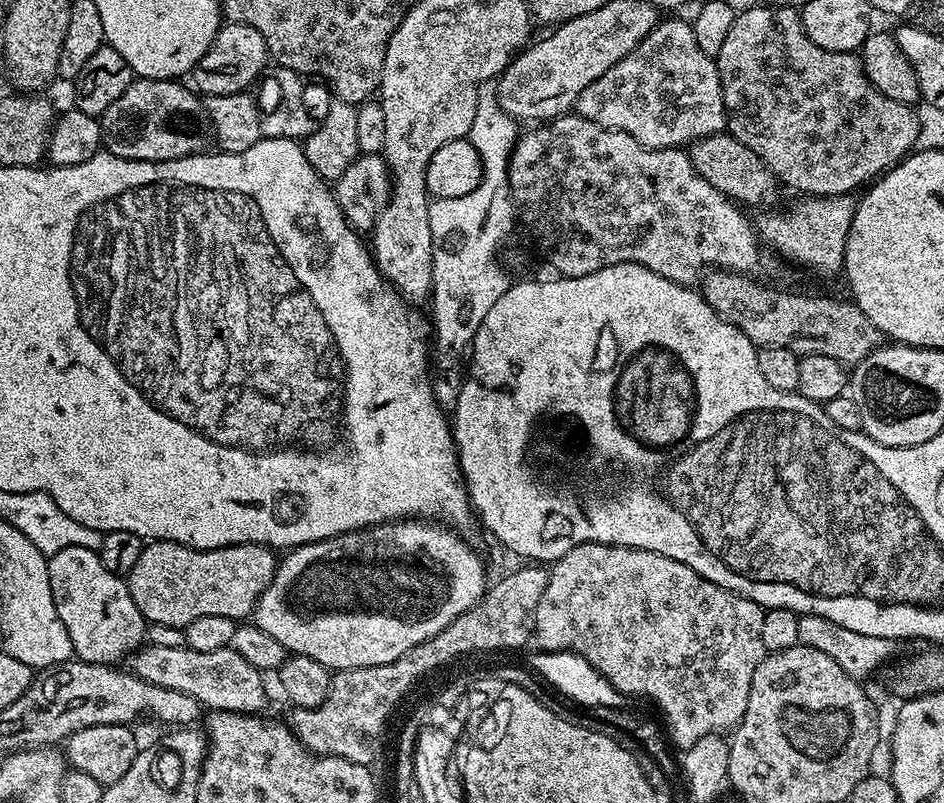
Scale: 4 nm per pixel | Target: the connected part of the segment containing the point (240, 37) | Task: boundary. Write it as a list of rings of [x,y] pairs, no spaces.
[[[228,22],[216,31],[214,42],[210,42],[210,50],[202,54],[202,58],[192,69],[190,80],[193,80],[191,83],[195,91],[205,97],[243,92],[253,87],[251,84],[259,78],[264,63],[269,63],[269,60],[266,38],[262,38],[262,34],[254,30],[254,26]]]

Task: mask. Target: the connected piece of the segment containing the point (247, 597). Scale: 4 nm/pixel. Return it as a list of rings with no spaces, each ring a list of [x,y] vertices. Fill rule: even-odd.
[[[153,540],[145,543],[142,554],[138,554],[138,562],[134,562],[134,570],[128,572],[126,583],[130,598],[134,598],[134,606],[138,606],[148,624],[184,629],[194,622],[194,618],[203,618],[205,614],[219,614],[222,618],[244,622],[255,613],[258,598],[262,598],[266,586],[270,586],[277,563],[277,553],[267,544],[231,544],[203,552],[200,548],[182,546],[178,542]]]

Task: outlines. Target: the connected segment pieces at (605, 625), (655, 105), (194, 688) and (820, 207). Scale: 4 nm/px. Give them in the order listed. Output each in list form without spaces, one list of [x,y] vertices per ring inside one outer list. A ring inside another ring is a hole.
[[[583,544],[574,546],[574,550],[562,554],[562,558],[558,558],[548,568],[546,590],[542,593],[542,599],[538,601],[538,610],[536,611],[534,644],[537,644],[535,646],[537,649],[546,652],[573,652],[574,655],[580,655],[620,692],[621,697],[645,696],[646,699],[653,700],[660,707],[661,714],[664,715],[663,723],[670,733],[671,743],[677,749],[680,747],[680,750],[686,750],[690,746],[694,746],[694,742],[698,742],[698,738],[724,734],[735,729],[743,715],[746,714],[754,672],[766,655],[762,646],[764,613],[765,609],[754,603],[753,600],[748,600],[746,597],[738,595],[737,592],[727,592],[722,586],[702,578],[690,566],[686,566],[674,558],[666,558],[662,554],[654,554],[650,550],[638,550],[626,546]]]
[[[678,18],[661,19],[635,50],[579,95],[575,111],[603,128],[626,132],[652,149],[680,148],[727,125],[716,61],[699,49],[691,23]]]
[[[148,644],[131,653],[130,671],[154,686],[198,698],[198,702],[208,710],[256,714],[263,709],[260,707],[264,704],[265,677],[230,646],[222,650],[194,650],[187,646]]]
[[[805,195],[803,198],[797,199],[800,200],[797,204],[792,204],[789,206],[785,212],[772,212],[776,210],[768,210],[763,213],[764,217],[759,221],[758,219],[755,221],[754,227],[763,243],[765,245],[768,244],[773,248],[774,251],[777,252],[778,255],[781,256],[784,260],[793,260],[796,264],[801,264],[804,268],[809,268],[812,272],[821,272],[822,275],[828,276],[831,272],[839,273],[844,266],[844,251],[846,250],[846,238],[850,234],[850,222],[854,218],[854,210],[856,209],[856,200],[853,199],[851,195],[847,196],[809,196]]]

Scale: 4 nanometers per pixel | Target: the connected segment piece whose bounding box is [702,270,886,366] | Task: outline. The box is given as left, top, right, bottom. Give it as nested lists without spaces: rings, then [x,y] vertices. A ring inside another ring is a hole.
[[[712,270],[705,276],[708,277],[702,287],[704,301],[760,348],[782,347],[799,357],[826,354],[826,358],[834,358],[842,365],[855,366],[869,356],[873,348],[885,343],[884,332],[878,330],[851,299],[840,301],[828,296],[779,292],[742,272]]]

